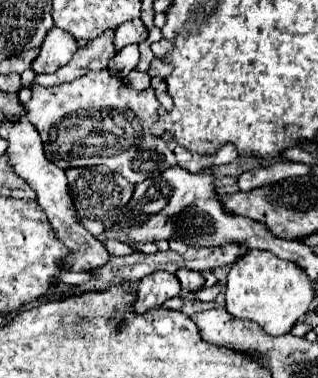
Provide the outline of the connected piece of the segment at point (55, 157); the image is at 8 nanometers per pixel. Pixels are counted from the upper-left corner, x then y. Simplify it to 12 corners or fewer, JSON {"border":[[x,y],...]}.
{"border":[[109,69],[35,83],[25,117],[61,169],[105,165],[129,183],[173,165],[237,159],[151,133],[155,89]]}

